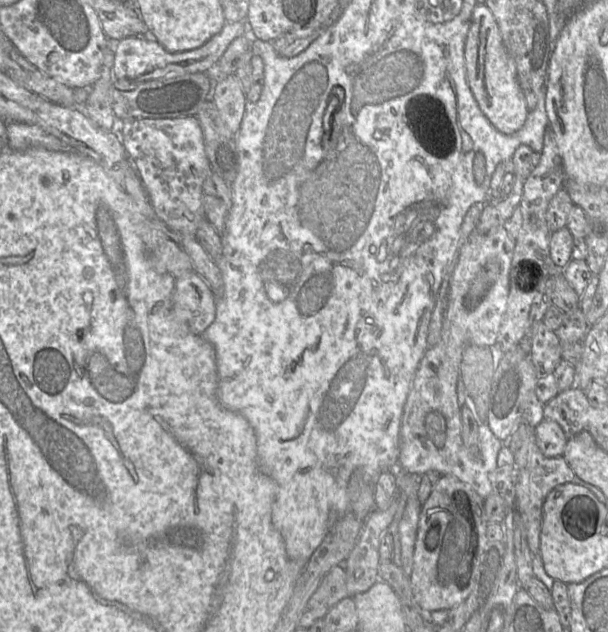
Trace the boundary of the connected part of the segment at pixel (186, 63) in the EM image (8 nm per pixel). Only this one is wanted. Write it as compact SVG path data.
M245 21L226 22L222 30L201 47L177 53L171 53L165 50L149 35L123 38L117 42L114 51L112 67L113 81L138 83L169 76L208 72L213 69L215 63L221 58L230 43L246 32L247 24Z

